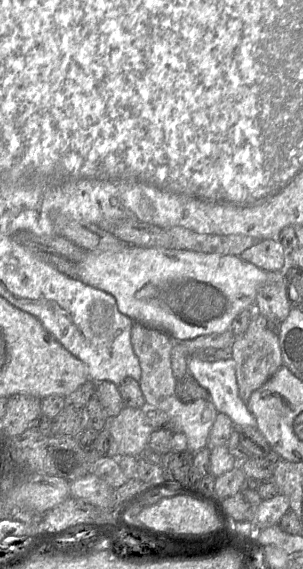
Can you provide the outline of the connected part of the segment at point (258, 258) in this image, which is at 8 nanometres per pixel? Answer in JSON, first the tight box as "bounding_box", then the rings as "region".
{"bounding_box":[239,239,284,271],"region":[[[278,239],[259,240],[239,256],[266,271],[279,271],[284,265],[284,248]]]}

